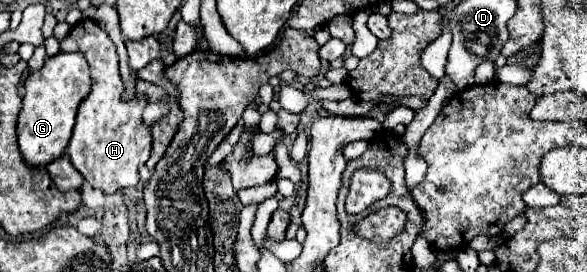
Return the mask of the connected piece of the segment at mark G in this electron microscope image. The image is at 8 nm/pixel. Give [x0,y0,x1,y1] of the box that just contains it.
[17,54,91,168]

